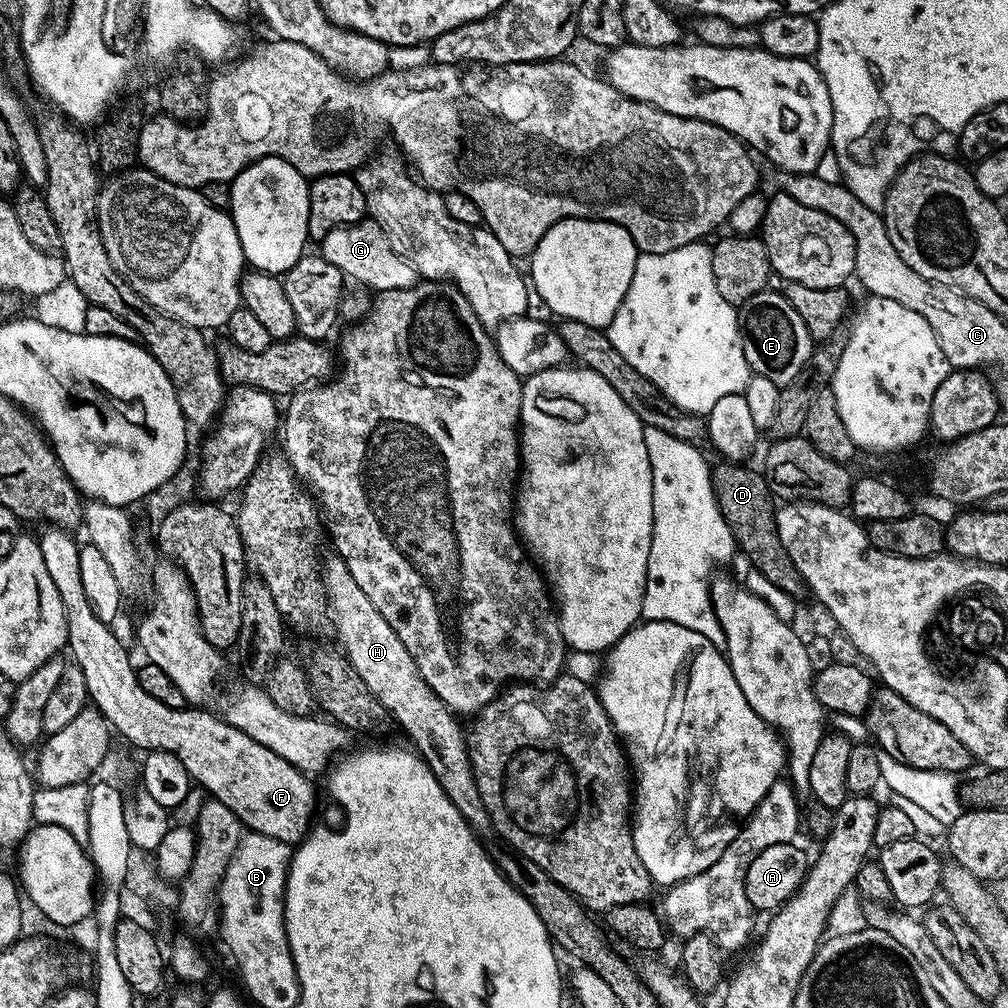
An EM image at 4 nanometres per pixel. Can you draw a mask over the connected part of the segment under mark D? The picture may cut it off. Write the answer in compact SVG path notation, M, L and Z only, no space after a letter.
M722 460L719 463L711 467L712 489L719 509L722 510L722 516L726 518L731 534L736 540L737 549L741 554L743 552L760 576L773 583L787 596L795 600L807 597L808 586L786 553L782 540L778 538L776 504L763 473L757 469L754 471L744 468L748 466L736 462Z

